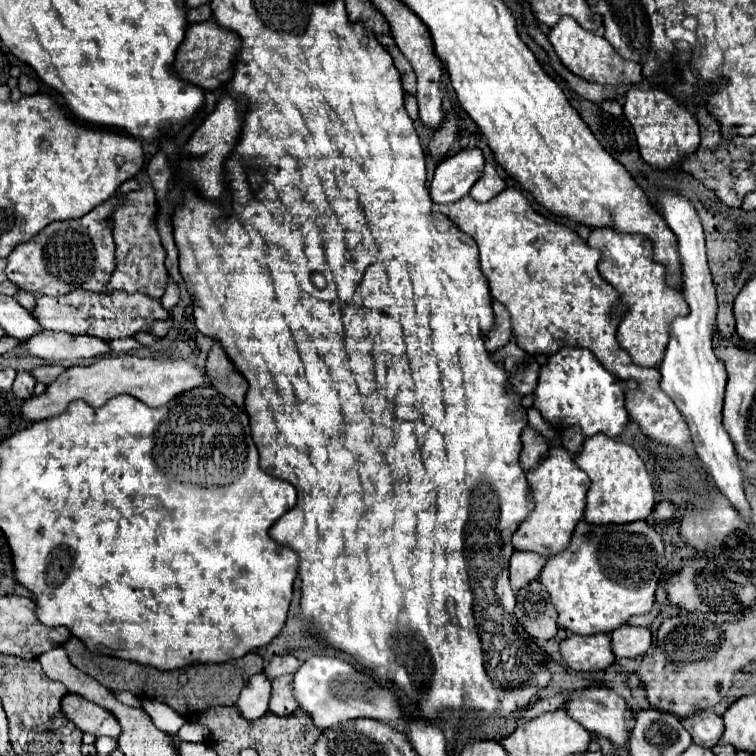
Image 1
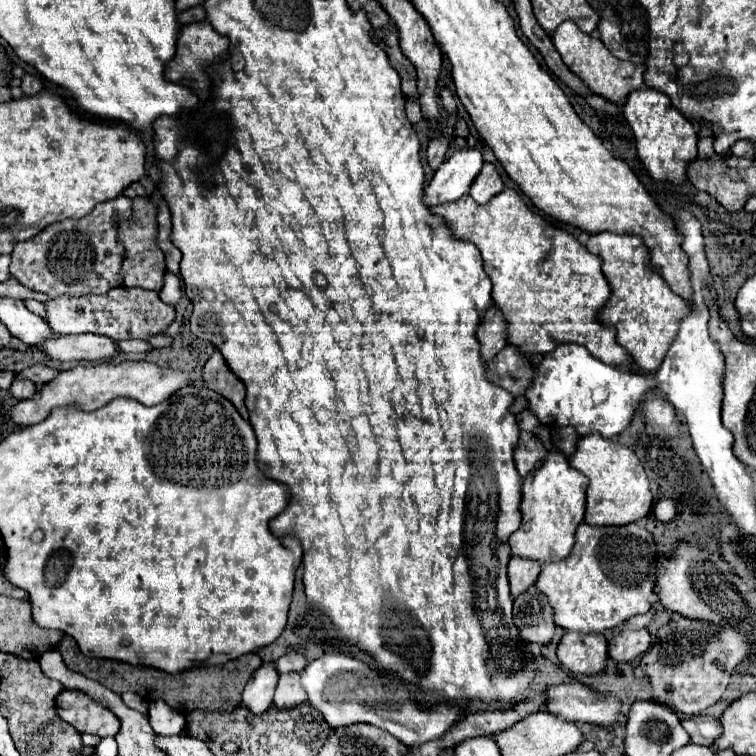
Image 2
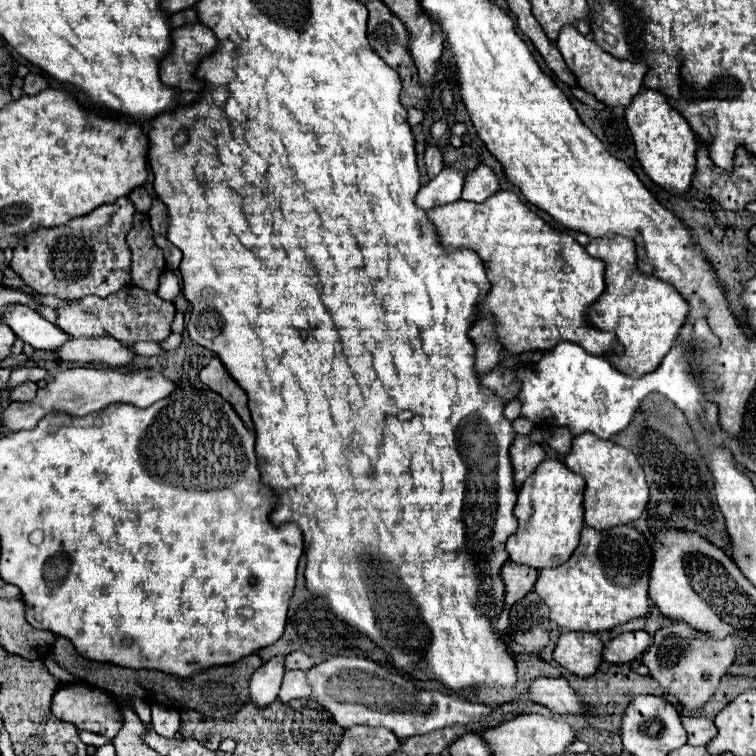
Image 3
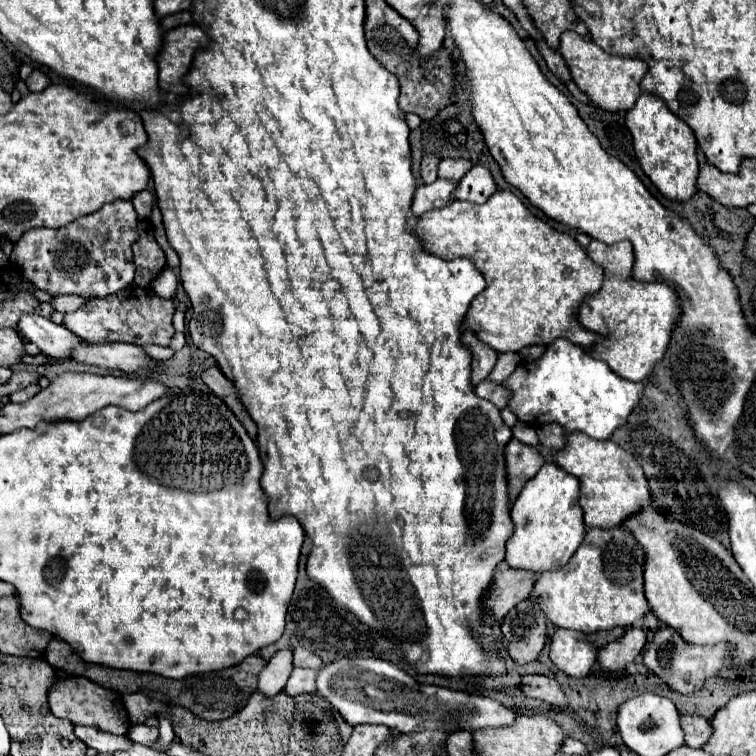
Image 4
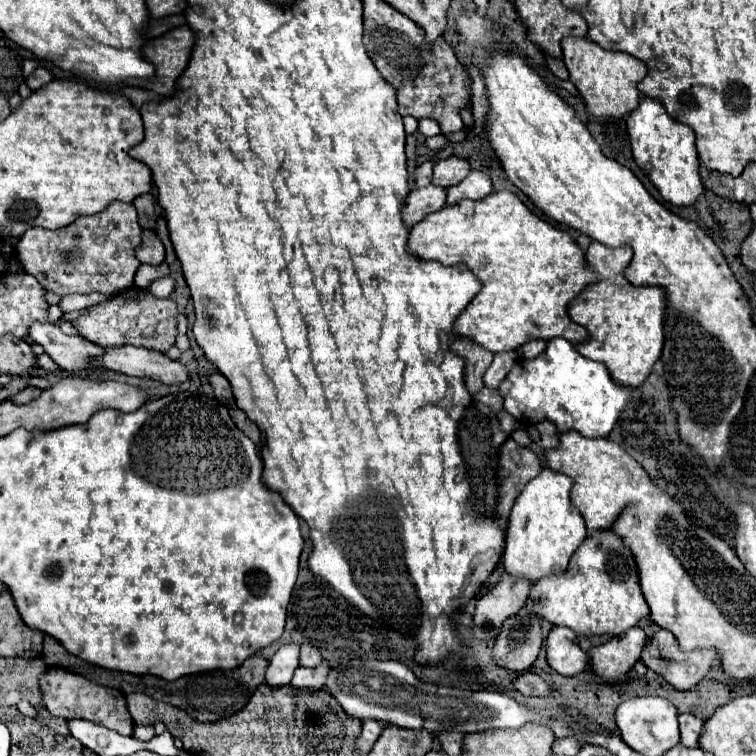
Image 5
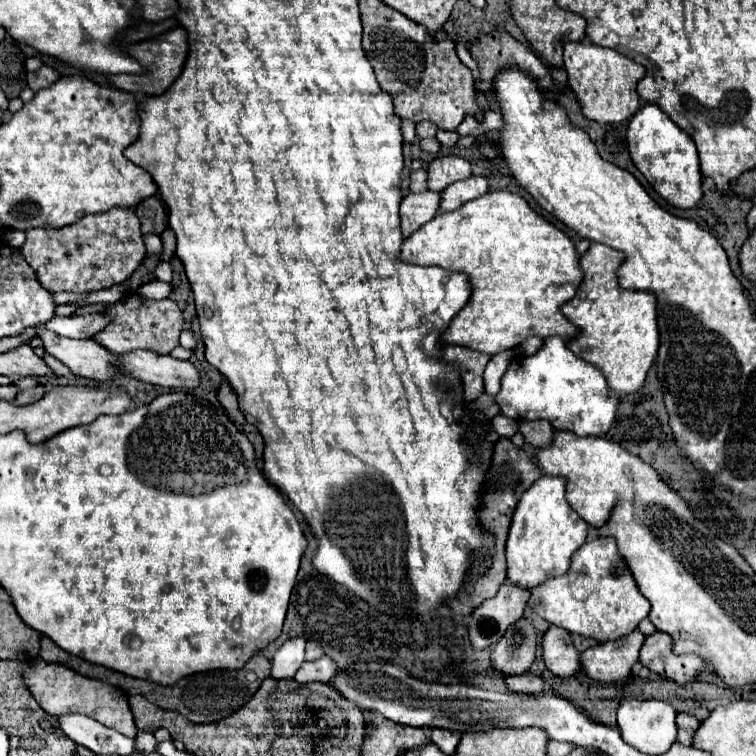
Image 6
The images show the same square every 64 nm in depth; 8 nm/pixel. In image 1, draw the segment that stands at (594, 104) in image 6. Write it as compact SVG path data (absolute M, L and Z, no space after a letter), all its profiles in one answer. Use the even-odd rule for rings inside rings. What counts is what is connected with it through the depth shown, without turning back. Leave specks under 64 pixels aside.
M564 16L550 32L548 32L548 40L554 46L554 52L558 54L558 58L562 60L562 64L576 76L588 80L588 82L596 82L602 86L620 86L620 84L640 84L642 82L642 66L630 60L624 60L622 56L616 54L616 50L602 38L596 36L594 32L584 30L576 20Z

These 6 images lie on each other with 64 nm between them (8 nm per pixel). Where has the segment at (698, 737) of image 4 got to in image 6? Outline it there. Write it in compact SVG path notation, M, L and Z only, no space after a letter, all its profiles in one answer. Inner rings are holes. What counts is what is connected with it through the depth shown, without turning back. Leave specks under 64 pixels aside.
M678 714L676 722L678 722L678 742L684 744L684 746L690 746L692 744L692 736L698 730L700 722L690 714Z

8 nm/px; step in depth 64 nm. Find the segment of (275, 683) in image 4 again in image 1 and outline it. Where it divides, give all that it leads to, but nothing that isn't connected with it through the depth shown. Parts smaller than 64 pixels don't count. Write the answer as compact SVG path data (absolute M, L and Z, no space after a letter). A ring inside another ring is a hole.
M258 672L242 688L242 694L240 694L236 706L240 708L240 712L246 720L258 720L268 712L268 696L272 690L270 682L272 680L268 680L264 676L264 672Z

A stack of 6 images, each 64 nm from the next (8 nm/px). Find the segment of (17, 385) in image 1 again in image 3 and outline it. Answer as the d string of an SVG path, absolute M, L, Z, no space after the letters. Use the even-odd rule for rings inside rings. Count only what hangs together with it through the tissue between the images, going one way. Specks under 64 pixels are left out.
M24 382L22 386L10 390L10 400L14 400L14 402L28 402L28 400L32 400L36 396L36 392L38 392L38 384Z

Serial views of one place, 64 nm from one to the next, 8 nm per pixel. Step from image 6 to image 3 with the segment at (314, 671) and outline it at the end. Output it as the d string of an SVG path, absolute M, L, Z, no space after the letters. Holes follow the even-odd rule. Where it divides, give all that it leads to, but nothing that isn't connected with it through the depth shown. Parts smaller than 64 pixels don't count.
M288 670L284 676L278 698L282 702L288 702L294 698L310 698L310 694L312 694L312 688L308 684L306 672L304 670Z

